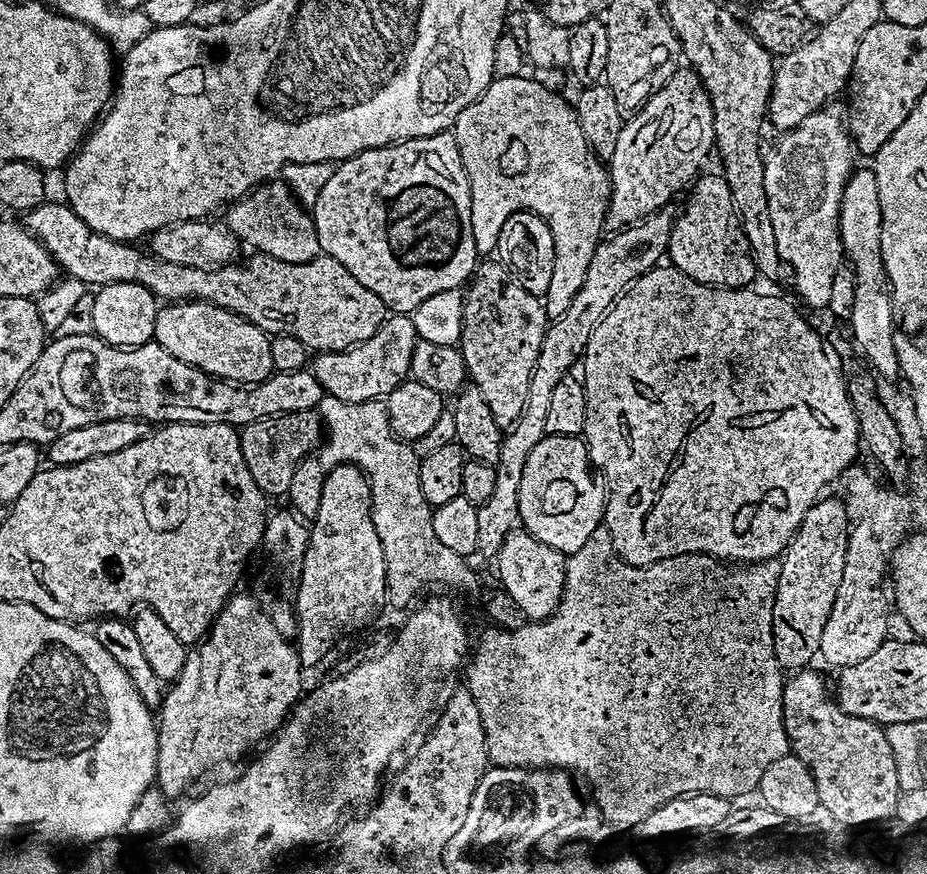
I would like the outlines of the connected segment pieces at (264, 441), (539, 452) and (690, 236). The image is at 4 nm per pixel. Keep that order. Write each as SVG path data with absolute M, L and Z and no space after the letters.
M315 411L295 412L250 422L239 429L239 433L242 458L246 462L246 470L250 470L250 478L258 482L265 497L283 497L298 462L317 451L322 440L322 421Z
M545 435L538 446L530 450L520 475L519 523L524 531L538 538L538 542L571 554L582 550L590 534L601 527L605 495L605 489L598 483L590 467L588 447L583 439L580 436Z
M716 174L716 176L700 176L696 180L696 185L692 188L692 193L688 196L688 201L684 204L684 209L681 210L680 216L678 215L672 221L672 232L668 235L668 250L666 253L671 267L677 268L682 274L686 274L690 278L694 278L698 282L703 284L714 284L722 288L746 288L753 282L752 279L757 279L758 273L754 266L754 258L752 257L752 251L750 246L746 242L746 234L740 229L740 219L736 217L736 211L732 205L732 199L730 198L730 186L724 181L723 175Z

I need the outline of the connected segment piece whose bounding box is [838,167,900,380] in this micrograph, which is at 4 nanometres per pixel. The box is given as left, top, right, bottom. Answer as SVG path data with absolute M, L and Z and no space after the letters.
M857 167L842 190L838 214L840 246L847 267L854 274L854 306L850 310L847 327L852 327L852 336L864 356L876 367L877 377L897 379L900 367L894 350L898 335L896 316L892 313L894 301L884 275L882 262L882 206L878 202L878 182L871 167Z

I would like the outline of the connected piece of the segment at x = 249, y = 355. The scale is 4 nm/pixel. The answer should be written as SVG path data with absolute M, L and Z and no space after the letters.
M178 300L157 307L154 342L158 346L162 346L162 350L166 350L166 354L174 354L174 358L202 370L207 376L215 376L218 380L231 380L233 384L260 384L274 371L268 333L263 332L258 326L254 326L254 322L250 322L222 306L208 304L204 300Z

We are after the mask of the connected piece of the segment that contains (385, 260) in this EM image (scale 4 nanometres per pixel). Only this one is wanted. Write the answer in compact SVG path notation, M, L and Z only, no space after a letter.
M445 130L413 140L397 140L396 143L387 144L384 148L362 150L348 160L339 161L332 169L330 182L326 182L326 186L322 186L322 194L318 194L318 202L314 202L310 215L316 227L323 255L333 256L338 262L342 262L342 266L346 266L346 270L350 270L350 274L354 274L354 278L358 278L358 282L362 282L362 286L366 286L366 290L370 290L374 294L378 294L378 298L382 298L385 309L396 314L410 314L419 304L426 302L426 298L434 298L434 294L463 289L466 281L475 272L478 263L478 257L476 257L478 245L472 239L468 210L471 201L472 194L468 191L468 176L464 173L464 164L460 161L460 151L456 145L455 135L451 131Z

